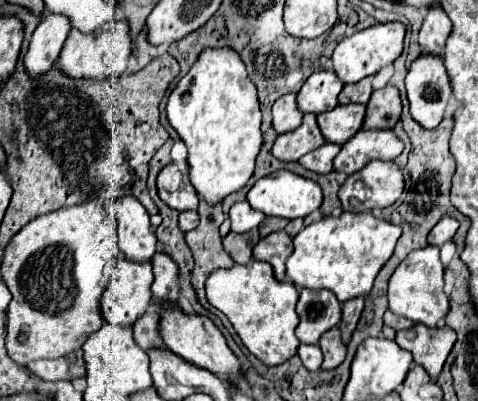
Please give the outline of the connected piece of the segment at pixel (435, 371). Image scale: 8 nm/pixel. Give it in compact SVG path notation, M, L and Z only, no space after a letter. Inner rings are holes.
M414 325L414 337L408 337L406 331L396 333L396 343L414 355L414 363L422 365L430 377L438 377L450 351L456 341L454 329L448 325L442 327L426 327Z

